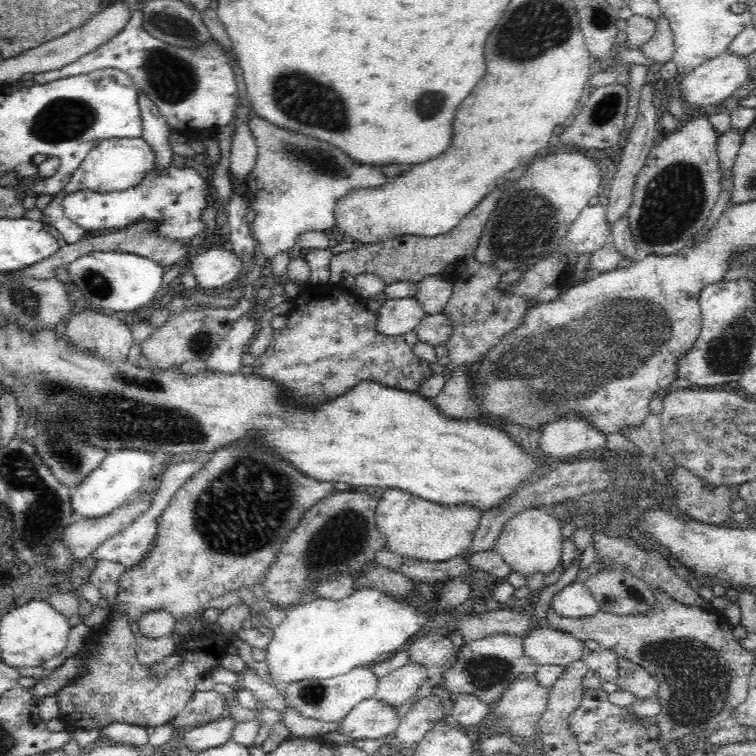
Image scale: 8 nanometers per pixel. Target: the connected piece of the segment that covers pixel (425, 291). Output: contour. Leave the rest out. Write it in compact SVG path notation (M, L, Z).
M439 274L424 278L418 284L418 290L412 297L424 307L424 313L427 315L442 313L446 304L450 302L453 285Z

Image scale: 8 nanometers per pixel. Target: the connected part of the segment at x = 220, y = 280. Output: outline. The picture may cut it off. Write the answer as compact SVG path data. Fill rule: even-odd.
M220 248L204 252L188 266L200 287L214 288L217 291L235 281L242 270L240 259L232 251L226 252Z

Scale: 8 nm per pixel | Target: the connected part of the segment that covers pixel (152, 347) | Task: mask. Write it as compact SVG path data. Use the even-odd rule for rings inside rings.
M242 297L239 299L239 303L230 308L217 307L208 308L203 305L190 306L188 310L184 312L178 312L178 314L170 314L168 320L161 326L156 327L150 337L142 342L141 354L144 358L147 358L151 365L155 368L161 368L162 370L168 370L168 368L180 367L184 362L190 362L190 360L205 360L211 356L211 353L219 346L219 343L223 339L226 339L226 334L230 334L234 322L240 318L244 312L251 307L252 301Z

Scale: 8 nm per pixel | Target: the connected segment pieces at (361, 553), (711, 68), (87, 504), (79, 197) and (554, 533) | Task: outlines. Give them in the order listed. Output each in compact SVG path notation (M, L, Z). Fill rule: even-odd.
M348 491L335 492L322 498L312 510L306 512L302 522L282 544L274 564L264 578L265 602L268 606L289 608L304 594L316 594L318 582L332 574L358 576L368 564L374 564L380 550L387 549L386 537L377 529L376 506L379 499L372 494Z
M734 53L720 54L716 58L703 62L683 76L680 96L688 101L692 109L720 104L721 101L732 96L738 88L746 85L746 82L750 80L749 69L750 67L744 57Z
M116 450L110 452L100 464L84 478L81 484L72 492L72 514L78 512L85 518L98 518L111 513L123 502L134 496L142 488L143 482L152 474L152 466L158 458L146 454L142 450Z
M191 163L187 167L178 168L170 164L164 170L148 170L142 180L140 184L130 186L126 190L114 190L114 192L104 192L104 194L94 190L78 190L78 192L67 194L63 201L63 212L68 224L81 227L92 234L103 234L126 230L126 226L134 226L136 222L142 220L156 221L159 224L157 231L159 236L171 242L187 243L206 230L206 225L201 220L202 211L209 201L214 200L215 196L211 194L206 181L200 176L197 166Z
M528 508L506 522L495 547L511 570L528 578L536 572L550 574L560 564L564 539L558 519L553 518L548 510Z

